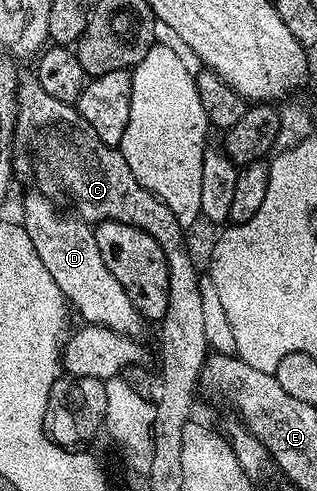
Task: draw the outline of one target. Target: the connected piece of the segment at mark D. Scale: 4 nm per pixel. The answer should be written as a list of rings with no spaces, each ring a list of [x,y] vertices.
[[[31,190],[23,200],[21,223],[45,270],[49,270],[53,282],[57,282],[68,305],[79,311],[83,324],[96,324],[122,336],[142,337],[145,317],[139,313],[129,294],[125,294],[125,286],[109,274],[109,266],[105,266],[105,258],[101,258],[101,250],[97,250],[94,227],[70,211],[62,212],[55,204],[58,203],[52,197],[38,190]]]

